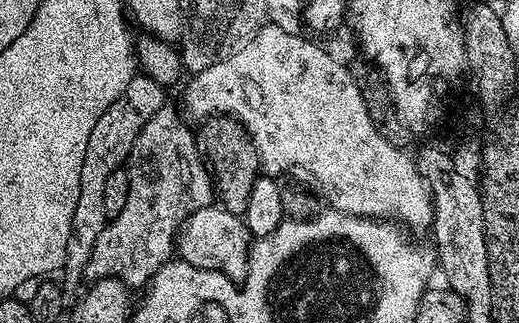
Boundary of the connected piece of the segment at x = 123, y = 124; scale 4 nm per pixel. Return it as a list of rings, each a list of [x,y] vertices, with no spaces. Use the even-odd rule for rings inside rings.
[[[144,72],[138,73],[127,84],[123,96],[95,120],[95,128],[91,131],[91,140],[87,140],[87,156],[83,156],[83,172],[79,172],[79,204],[75,204],[75,216],[71,226],[71,236],[67,242],[67,256],[63,267],[65,282],[63,290],[66,295],[73,294],[77,285],[85,278],[85,269],[91,260],[91,252],[95,248],[95,240],[103,232],[106,224],[103,212],[103,187],[111,172],[122,169],[129,161],[129,153],[135,144],[135,136],[143,132],[143,124],[159,112],[159,108],[167,105],[166,87],[149,78]]]

